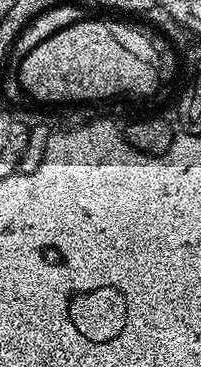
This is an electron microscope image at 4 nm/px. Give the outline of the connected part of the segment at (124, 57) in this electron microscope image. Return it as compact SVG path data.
M78 20L51 36L46 36L26 57L18 68L22 88L42 104L78 104L81 100L106 100L109 96L150 96L160 85L158 69L145 55L137 56L124 41L102 20Z

